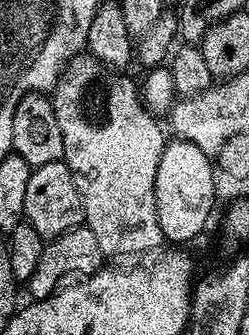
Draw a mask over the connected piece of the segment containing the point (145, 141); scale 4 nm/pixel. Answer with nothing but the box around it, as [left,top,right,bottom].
[52,52,168,255]

